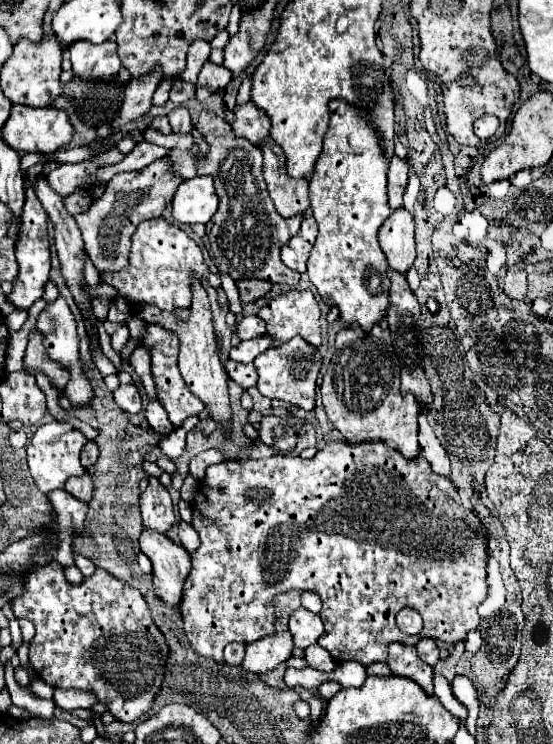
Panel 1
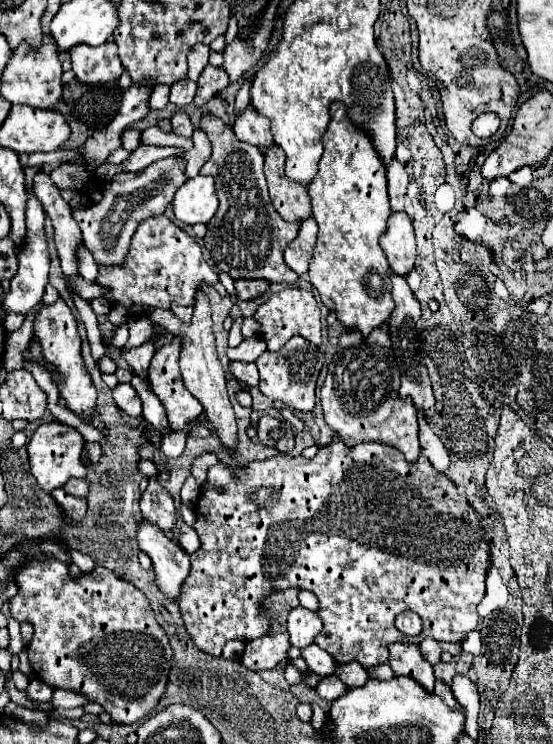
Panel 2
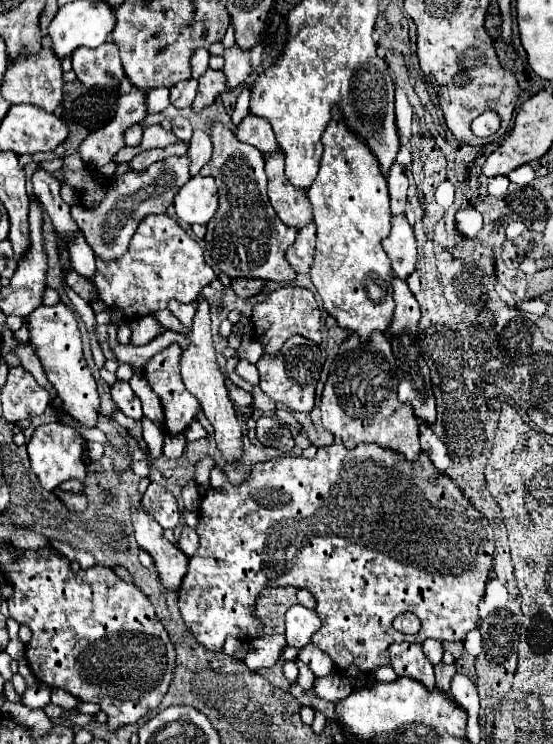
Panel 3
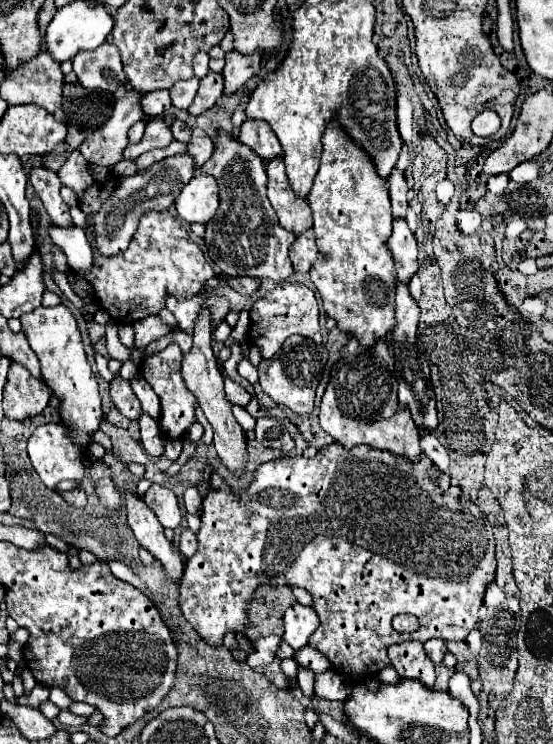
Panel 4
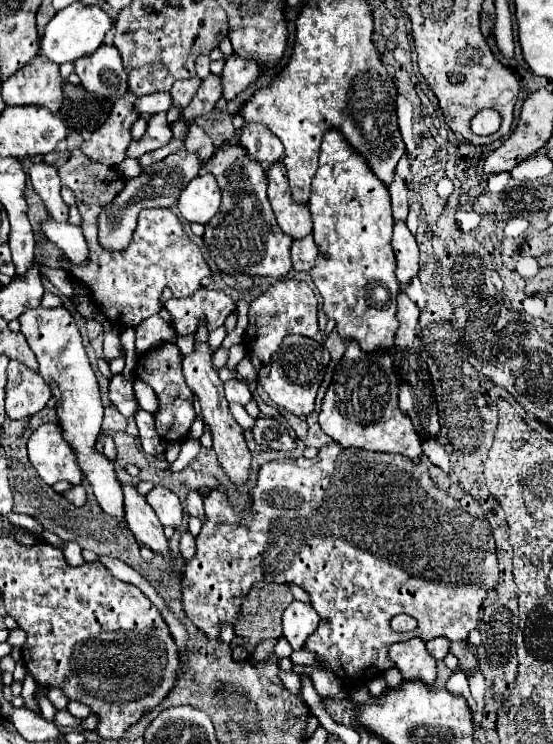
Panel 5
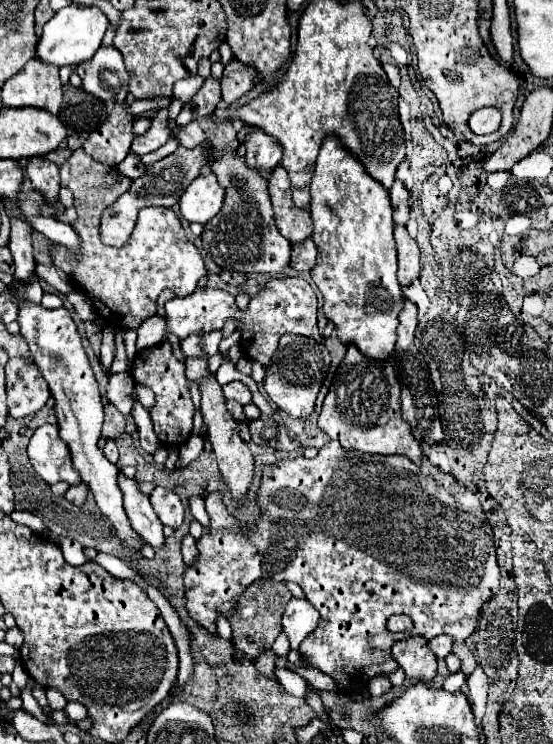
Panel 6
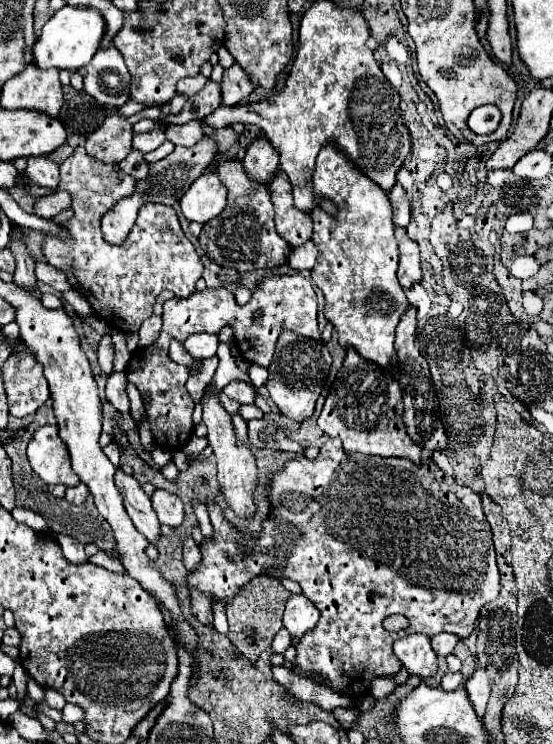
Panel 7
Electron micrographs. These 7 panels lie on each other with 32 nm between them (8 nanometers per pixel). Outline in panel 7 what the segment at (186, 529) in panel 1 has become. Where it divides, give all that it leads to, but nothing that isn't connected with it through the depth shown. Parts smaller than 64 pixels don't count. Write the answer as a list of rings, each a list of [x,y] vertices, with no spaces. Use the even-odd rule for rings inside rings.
[[[186,538],[182,552],[184,552],[184,566],[188,570],[196,570],[200,566],[200,560],[202,560],[202,554],[200,554],[198,544],[192,538]]]

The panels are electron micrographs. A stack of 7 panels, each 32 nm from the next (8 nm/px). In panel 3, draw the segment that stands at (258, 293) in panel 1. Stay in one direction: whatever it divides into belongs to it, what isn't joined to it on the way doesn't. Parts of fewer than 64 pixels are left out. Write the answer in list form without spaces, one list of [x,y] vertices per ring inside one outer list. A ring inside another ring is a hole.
[[[234,278],[232,280],[232,290],[240,298],[250,298],[258,294],[262,288],[264,288],[264,280],[258,280],[258,278]]]

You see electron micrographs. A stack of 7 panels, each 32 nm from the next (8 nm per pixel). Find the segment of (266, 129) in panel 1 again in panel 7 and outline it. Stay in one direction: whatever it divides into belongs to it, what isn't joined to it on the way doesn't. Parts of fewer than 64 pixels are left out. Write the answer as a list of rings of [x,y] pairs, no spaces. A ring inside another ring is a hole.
[[[258,138],[248,146],[242,158],[242,166],[248,178],[268,186],[278,172],[278,152],[270,148],[270,142],[266,138]]]

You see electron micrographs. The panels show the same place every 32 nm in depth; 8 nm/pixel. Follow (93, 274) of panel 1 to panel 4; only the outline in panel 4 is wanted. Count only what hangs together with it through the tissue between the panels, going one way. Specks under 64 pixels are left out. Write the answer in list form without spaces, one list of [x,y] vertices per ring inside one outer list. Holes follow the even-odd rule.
[[[48,226],[48,234],[56,246],[60,246],[68,258],[72,270],[90,270],[92,268],[92,248],[86,240],[82,228],[76,226]]]

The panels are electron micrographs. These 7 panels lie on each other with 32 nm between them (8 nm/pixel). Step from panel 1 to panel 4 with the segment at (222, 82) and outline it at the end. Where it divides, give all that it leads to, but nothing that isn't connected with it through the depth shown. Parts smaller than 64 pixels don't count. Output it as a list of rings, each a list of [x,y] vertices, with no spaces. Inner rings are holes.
[[[210,72],[206,78],[200,80],[200,88],[198,88],[198,94],[194,98],[194,102],[188,106],[188,114],[190,116],[198,116],[206,110],[210,110],[216,100],[222,96],[222,74],[216,74],[216,72]]]

